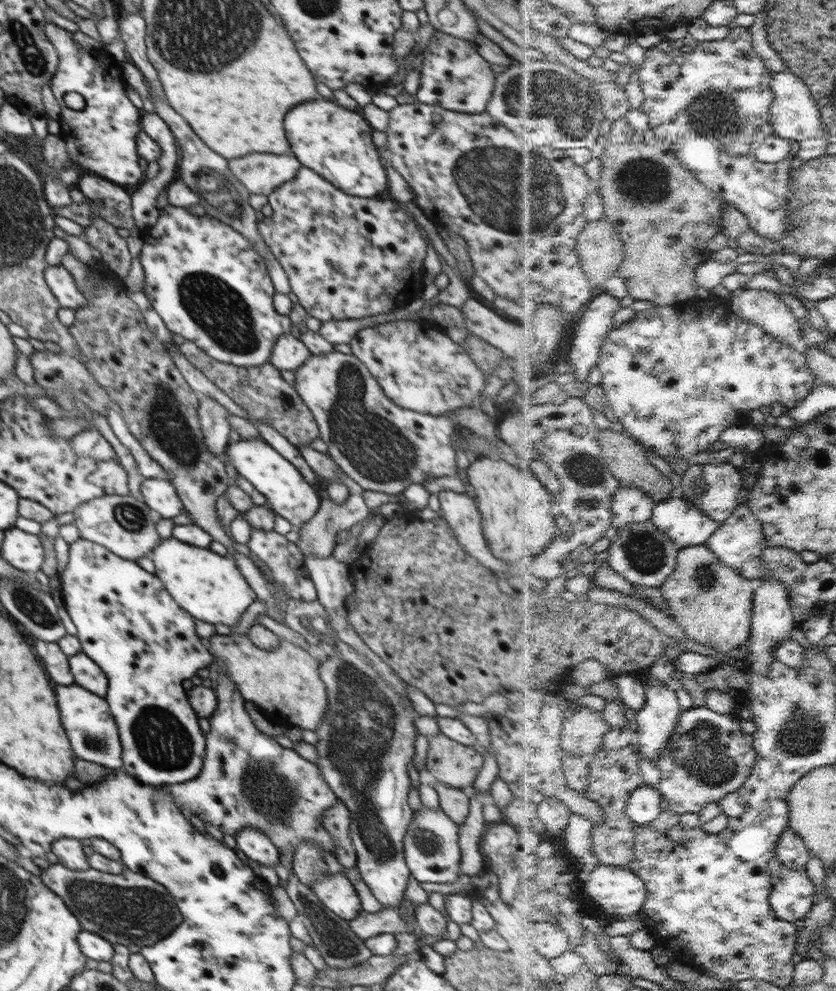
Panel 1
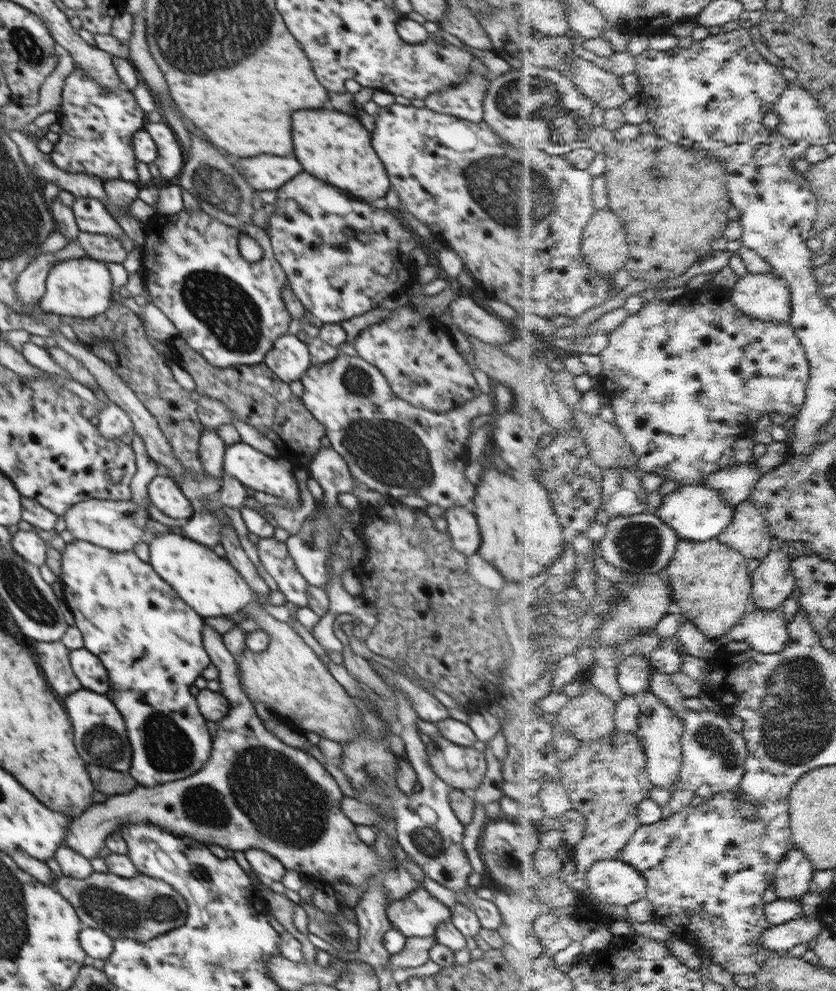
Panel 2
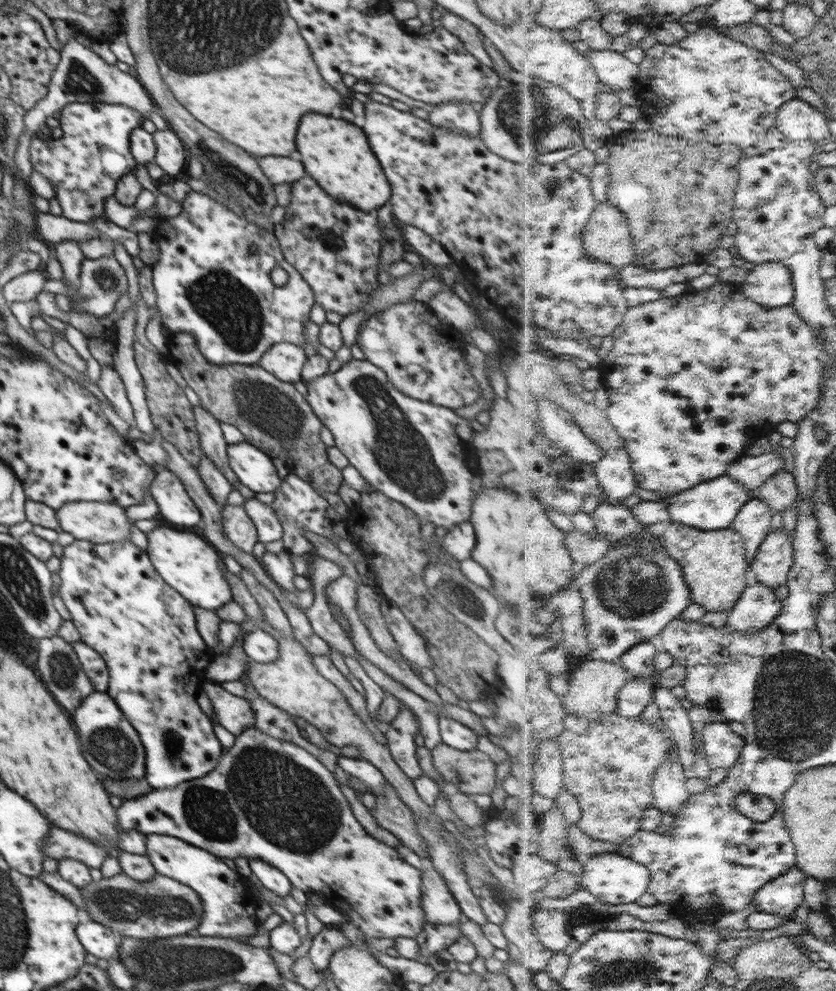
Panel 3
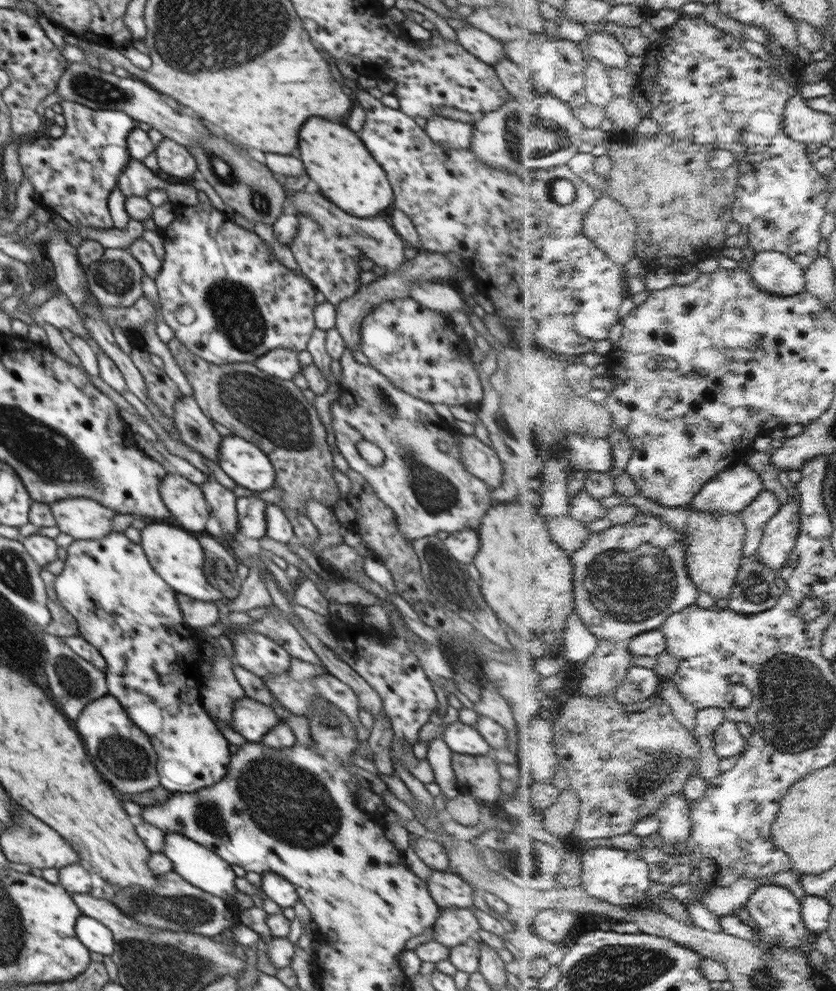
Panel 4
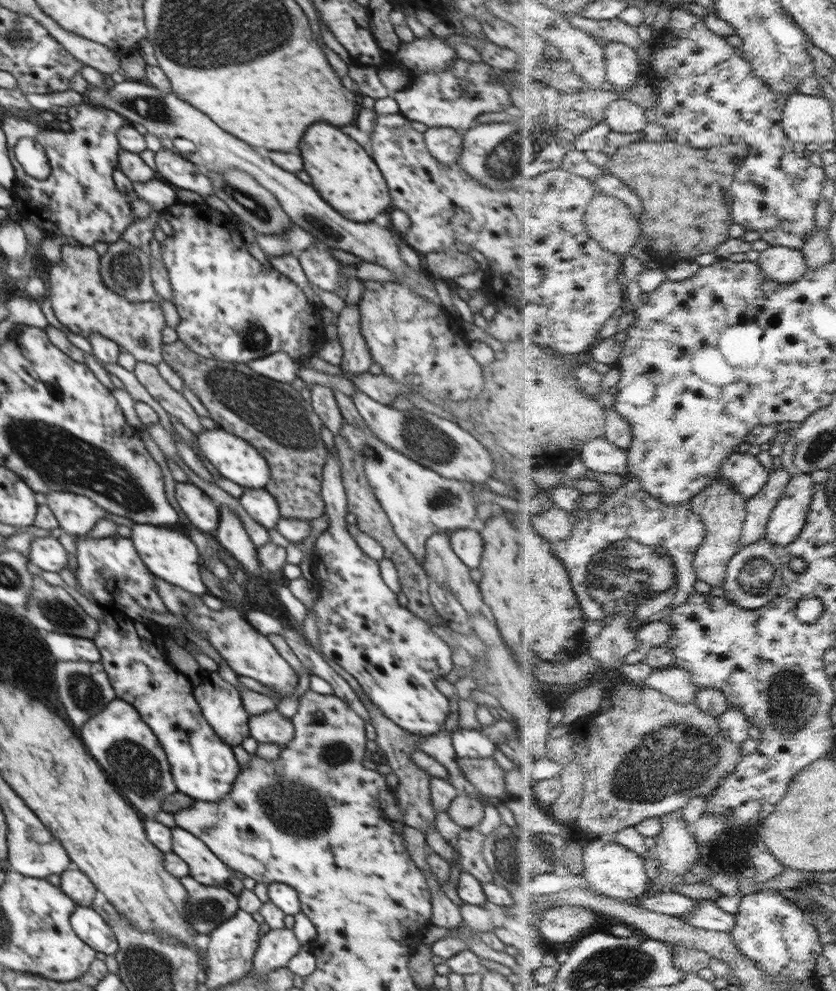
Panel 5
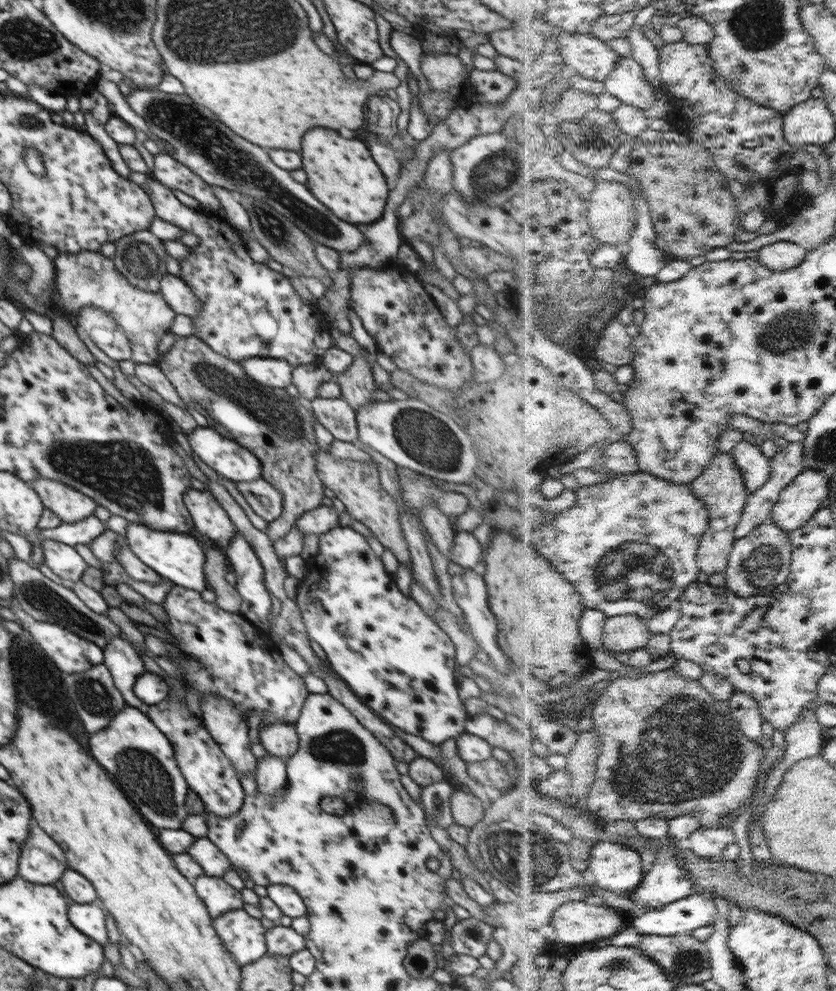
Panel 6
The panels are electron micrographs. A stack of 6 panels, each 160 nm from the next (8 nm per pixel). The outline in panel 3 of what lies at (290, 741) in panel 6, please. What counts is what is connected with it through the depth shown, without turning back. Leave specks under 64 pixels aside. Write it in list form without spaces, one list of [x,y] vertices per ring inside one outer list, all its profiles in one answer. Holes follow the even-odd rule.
[[[204,682],[202,689],[213,706],[216,722],[235,737],[255,724],[255,712],[249,700],[231,694],[215,682]]]

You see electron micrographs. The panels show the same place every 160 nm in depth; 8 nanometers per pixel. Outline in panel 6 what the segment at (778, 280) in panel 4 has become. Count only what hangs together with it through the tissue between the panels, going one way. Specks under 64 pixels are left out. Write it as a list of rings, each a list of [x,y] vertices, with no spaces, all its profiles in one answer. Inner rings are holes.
[[[782,241],[760,250],[760,261],[775,271],[798,268],[806,262],[809,250],[800,243]]]

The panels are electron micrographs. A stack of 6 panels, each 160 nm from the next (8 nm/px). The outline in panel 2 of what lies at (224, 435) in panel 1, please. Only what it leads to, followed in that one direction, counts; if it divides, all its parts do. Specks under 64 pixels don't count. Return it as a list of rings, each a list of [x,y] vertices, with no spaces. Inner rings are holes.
[[[217,431],[201,432],[198,454],[207,477],[215,479],[223,474],[226,447]]]

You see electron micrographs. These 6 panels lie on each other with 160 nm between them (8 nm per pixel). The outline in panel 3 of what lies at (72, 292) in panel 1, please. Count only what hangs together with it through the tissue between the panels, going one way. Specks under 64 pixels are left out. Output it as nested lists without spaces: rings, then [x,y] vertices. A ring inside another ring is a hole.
[[[114,254],[101,256],[96,260],[85,258],[81,264],[80,278],[81,280],[78,280],[80,287],[76,293],[70,292],[70,287],[66,287],[63,278],[59,280],[48,278],[43,291],[55,295],[64,295],[70,299],[72,311],[86,312],[97,318],[106,318],[110,315],[114,311],[118,299],[128,293],[129,286],[126,273],[124,273],[124,269]]]

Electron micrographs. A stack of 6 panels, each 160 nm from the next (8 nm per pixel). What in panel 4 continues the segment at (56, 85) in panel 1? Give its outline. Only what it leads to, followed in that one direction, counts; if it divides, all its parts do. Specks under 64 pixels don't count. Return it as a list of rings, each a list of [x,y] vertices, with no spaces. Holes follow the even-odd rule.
[[[62,100],[60,106],[66,121],[62,136],[19,142],[18,162],[23,176],[32,184],[35,202],[51,213],[56,212],[71,226],[115,228],[108,211],[108,196],[132,159],[127,138],[138,122],[120,110],[94,110],[69,100]]]

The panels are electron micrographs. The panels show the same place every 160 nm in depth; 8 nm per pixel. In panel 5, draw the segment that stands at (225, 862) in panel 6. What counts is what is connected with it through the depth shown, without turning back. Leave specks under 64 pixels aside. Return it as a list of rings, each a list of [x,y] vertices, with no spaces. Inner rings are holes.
[[[174,827],[172,832],[172,850],[183,858],[189,866],[190,876],[206,886],[226,886],[226,881],[238,873],[226,866],[212,853],[200,838],[196,838],[185,829]]]

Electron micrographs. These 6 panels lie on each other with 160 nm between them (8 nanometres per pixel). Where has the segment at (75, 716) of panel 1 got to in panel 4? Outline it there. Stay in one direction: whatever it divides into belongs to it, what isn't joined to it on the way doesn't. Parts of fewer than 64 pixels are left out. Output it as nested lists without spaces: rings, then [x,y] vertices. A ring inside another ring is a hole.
[[[108,694],[88,704],[76,720],[76,728],[88,748],[92,764],[98,766],[100,774],[104,774],[110,784],[114,782],[116,790],[122,794],[138,795],[160,786],[156,770],[157,752],[151,738],[134,724],[116,697]]]

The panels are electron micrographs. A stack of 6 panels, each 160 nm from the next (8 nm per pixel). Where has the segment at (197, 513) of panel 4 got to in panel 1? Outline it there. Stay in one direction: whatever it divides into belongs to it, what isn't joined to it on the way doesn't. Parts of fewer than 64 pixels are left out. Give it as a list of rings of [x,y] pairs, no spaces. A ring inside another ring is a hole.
[[[144,478],[140,492],[142,500],[162,518],[174,518],[185,512],[174,485],[169,480],[160,478]]]

